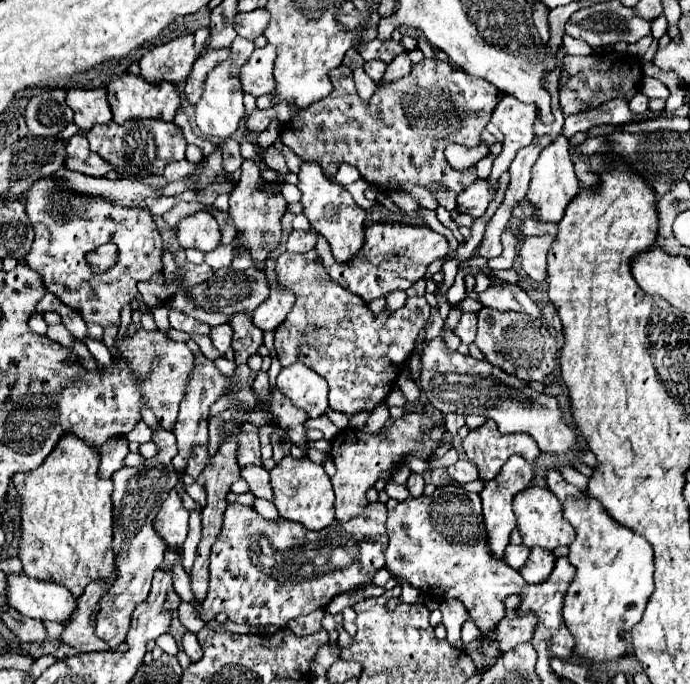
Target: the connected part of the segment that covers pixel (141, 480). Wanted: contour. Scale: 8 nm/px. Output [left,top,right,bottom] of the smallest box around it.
[96,405,178,649]

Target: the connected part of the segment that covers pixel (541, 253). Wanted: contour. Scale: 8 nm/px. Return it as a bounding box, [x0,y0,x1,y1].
[520,235,554,281]

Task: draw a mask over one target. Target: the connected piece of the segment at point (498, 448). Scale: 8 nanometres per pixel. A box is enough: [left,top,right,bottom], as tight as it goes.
[462,419,540,479]

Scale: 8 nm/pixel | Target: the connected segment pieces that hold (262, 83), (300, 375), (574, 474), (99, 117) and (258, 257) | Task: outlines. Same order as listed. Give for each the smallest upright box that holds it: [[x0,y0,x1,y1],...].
[[240,45,276,97],[276,363,328,417],[558,464,589,492],[66,89,112,133],[228,159,286,269]]

